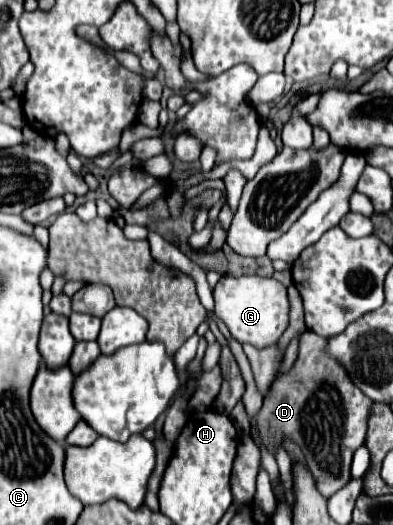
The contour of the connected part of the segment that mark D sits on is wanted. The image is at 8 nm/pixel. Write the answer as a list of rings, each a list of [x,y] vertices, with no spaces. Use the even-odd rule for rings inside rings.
[[[303,333],[295,365],[275,381],[263,399],[257,425],[267,449],[269,437],[277,441],[281,441],[281,437],[291,437],[301,447],[305,463],[317,481],[317,489],[323,497],[331,497],[351,481],[351,459],[355,449],[365,441],[371,403],[373,401],[351,383],[345,369],[325,355],[325,339],[313,333]]]

